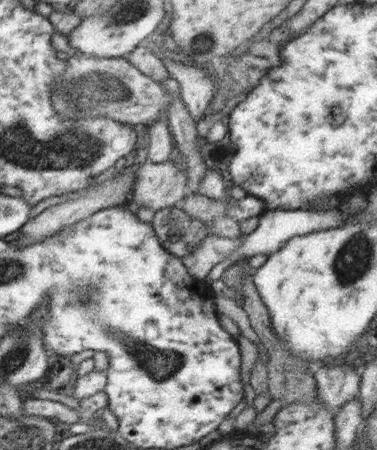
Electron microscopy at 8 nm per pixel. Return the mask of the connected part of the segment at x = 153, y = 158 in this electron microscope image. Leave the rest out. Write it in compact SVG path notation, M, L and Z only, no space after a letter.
M162 114L152 126L150 124L148 134L150 144L146 149L146 159L152 163L169 161L176 157L173 134L169 127L167 114Z

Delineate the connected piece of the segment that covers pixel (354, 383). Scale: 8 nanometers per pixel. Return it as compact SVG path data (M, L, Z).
M347 363L315 367L317 384L313 391L334 414L343 404L358 396L361 376L358 376L356 370L357 368Z

